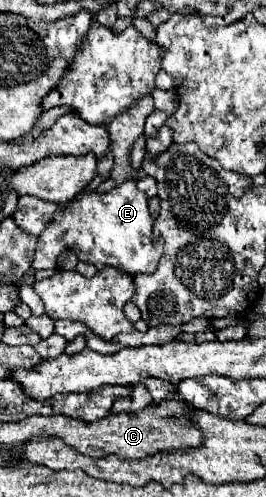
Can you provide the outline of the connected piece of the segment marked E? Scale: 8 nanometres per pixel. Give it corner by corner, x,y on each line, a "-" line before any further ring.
124,182
106,194
82,192
72,202
58,206
56,218
38,238
32,268
52,270
64,248
72,248
82,262
90,262
98,270
112,266
130,274
152,274
162,256
162,242
154,240
152,234
154,218
148,212
148,198
136,190
134,182

